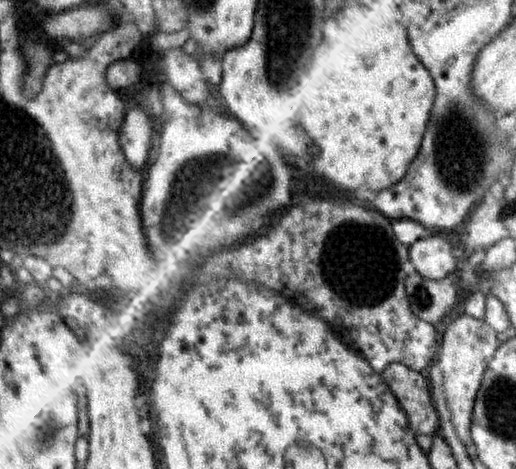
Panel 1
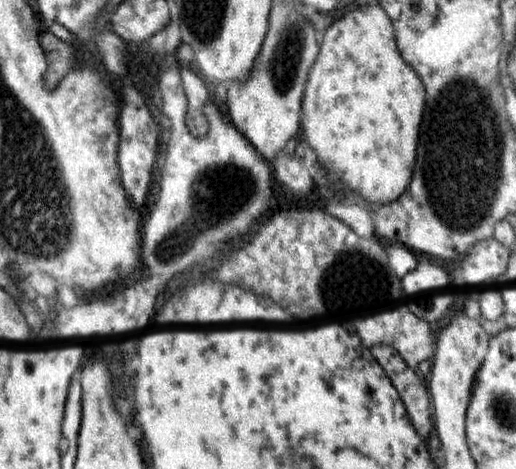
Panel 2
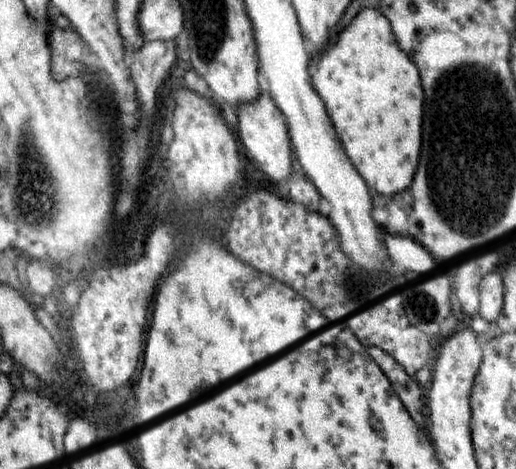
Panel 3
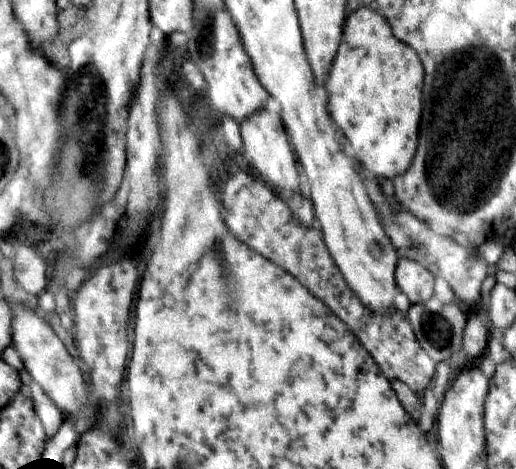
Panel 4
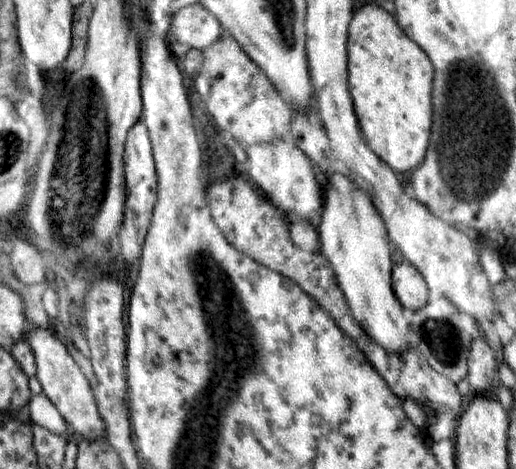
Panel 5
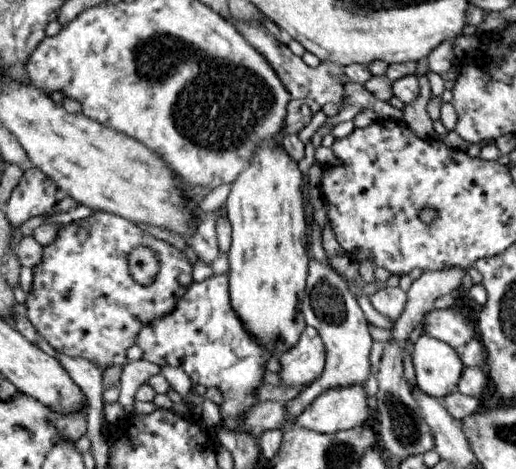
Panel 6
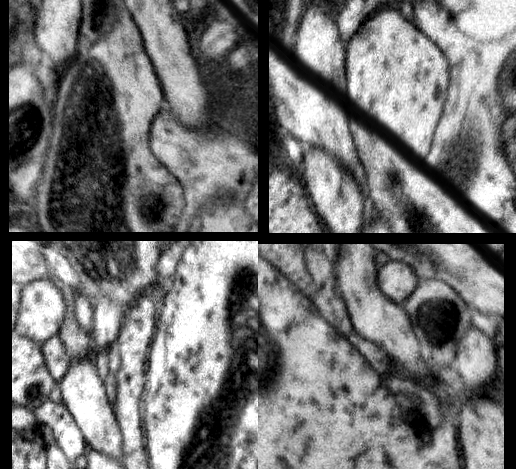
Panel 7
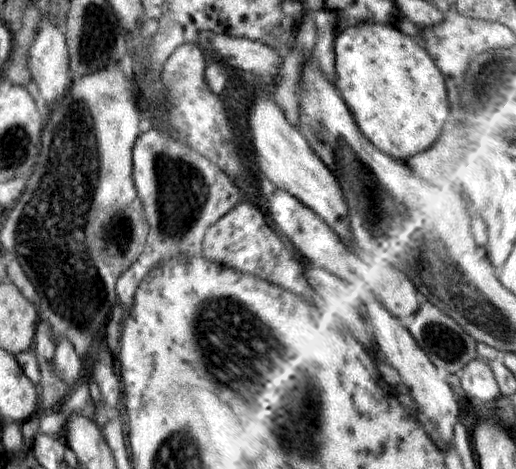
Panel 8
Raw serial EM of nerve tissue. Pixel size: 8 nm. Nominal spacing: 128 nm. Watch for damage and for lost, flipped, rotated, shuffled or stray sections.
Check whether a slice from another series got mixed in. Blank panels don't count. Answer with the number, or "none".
6

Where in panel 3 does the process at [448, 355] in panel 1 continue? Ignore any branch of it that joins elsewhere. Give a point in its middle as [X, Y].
[449, 395]

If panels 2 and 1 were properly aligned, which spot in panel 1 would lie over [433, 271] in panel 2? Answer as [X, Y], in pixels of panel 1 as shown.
[438, 247]

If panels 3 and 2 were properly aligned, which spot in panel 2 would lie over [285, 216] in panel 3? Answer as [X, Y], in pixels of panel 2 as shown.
[283, 221]

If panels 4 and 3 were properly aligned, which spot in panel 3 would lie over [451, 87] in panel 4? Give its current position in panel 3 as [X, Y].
[456, 99]

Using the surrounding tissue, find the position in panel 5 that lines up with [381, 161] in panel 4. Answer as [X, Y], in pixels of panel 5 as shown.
[386, 159]

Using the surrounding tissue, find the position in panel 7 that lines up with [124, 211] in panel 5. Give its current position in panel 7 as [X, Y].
[154, 198]

